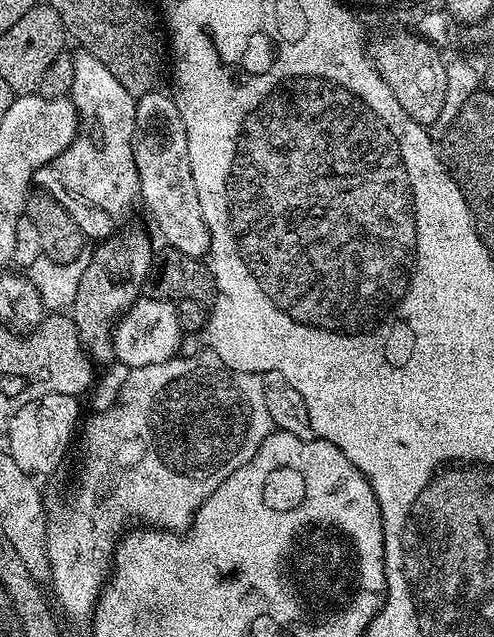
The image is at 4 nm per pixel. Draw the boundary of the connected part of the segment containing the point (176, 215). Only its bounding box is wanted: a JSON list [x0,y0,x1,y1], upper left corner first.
[133,89,211,259]

